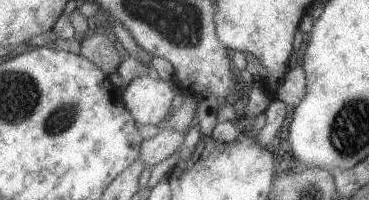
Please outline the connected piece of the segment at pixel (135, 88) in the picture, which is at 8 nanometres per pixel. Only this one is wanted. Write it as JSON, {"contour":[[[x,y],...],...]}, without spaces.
{"contour":[[[152,73],[130,81],[123,93],[123,103],[139,124],[162,127],[171,116],[171,105],[178,92],[173,80],[165,81]]]}

